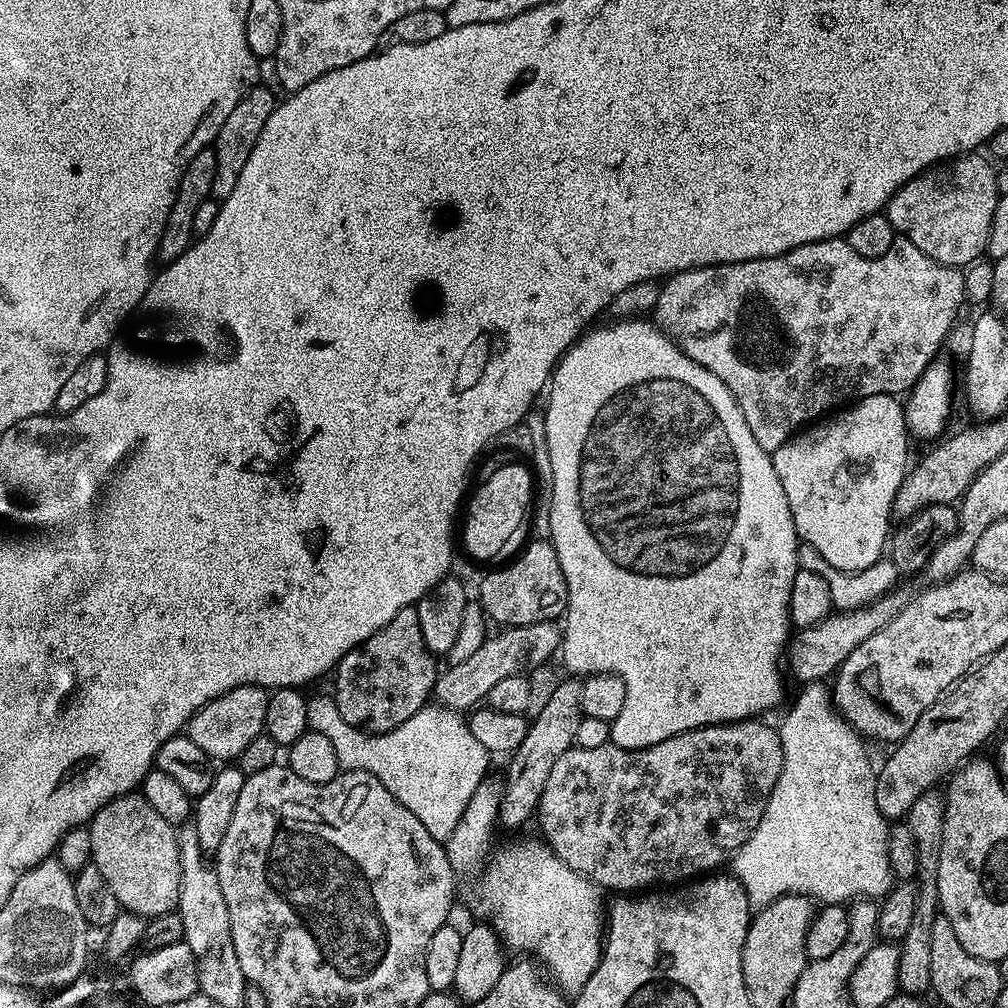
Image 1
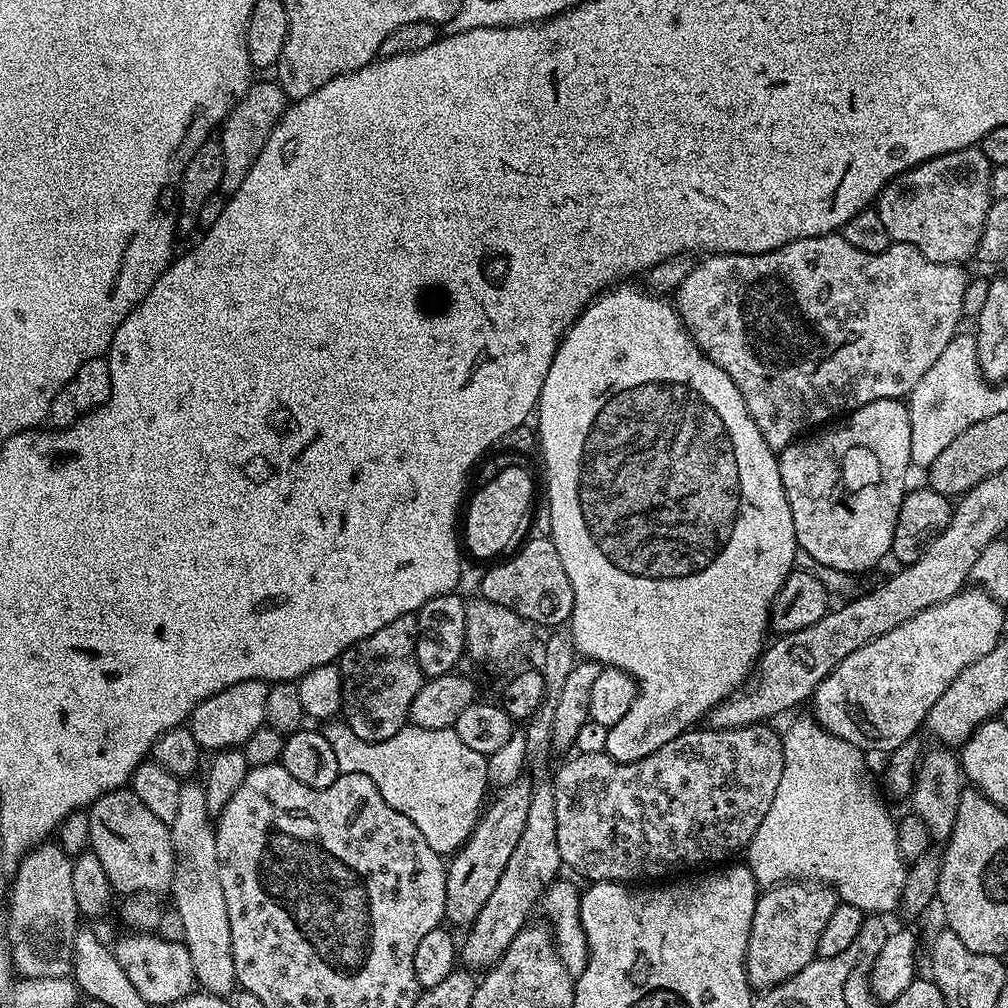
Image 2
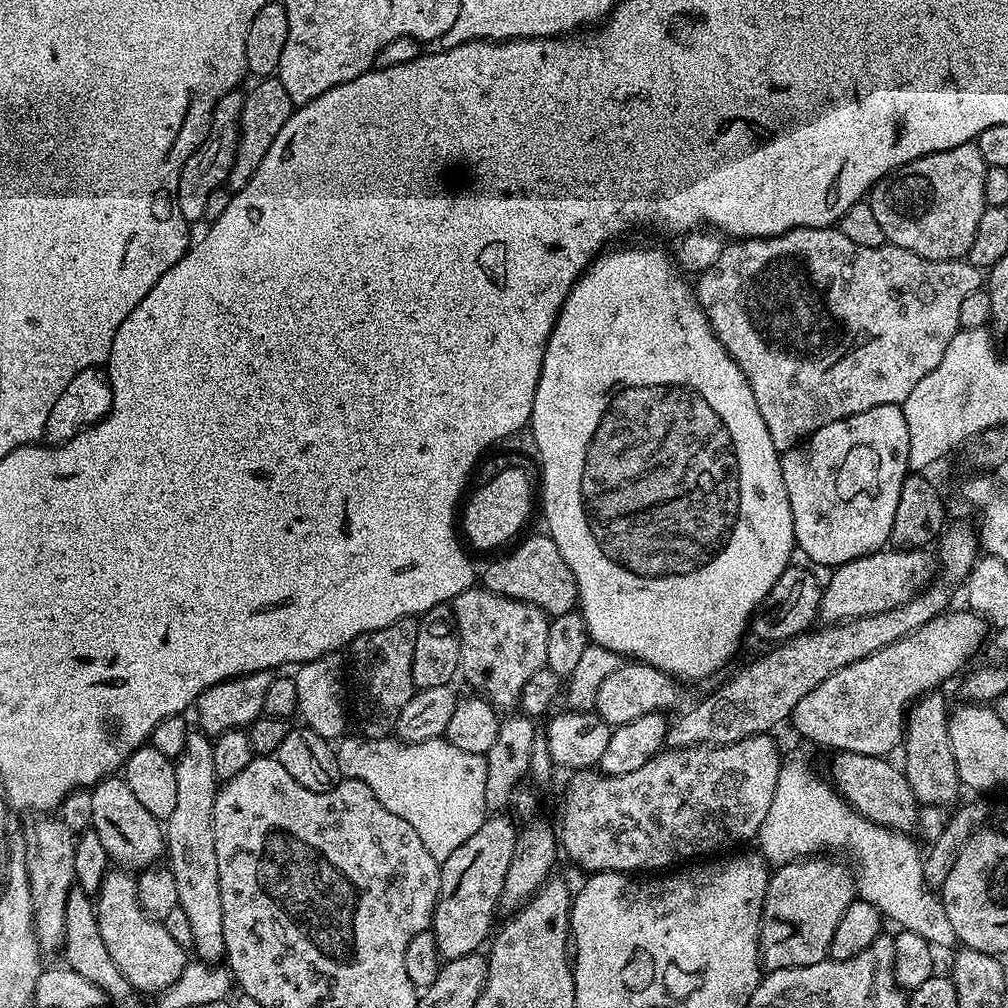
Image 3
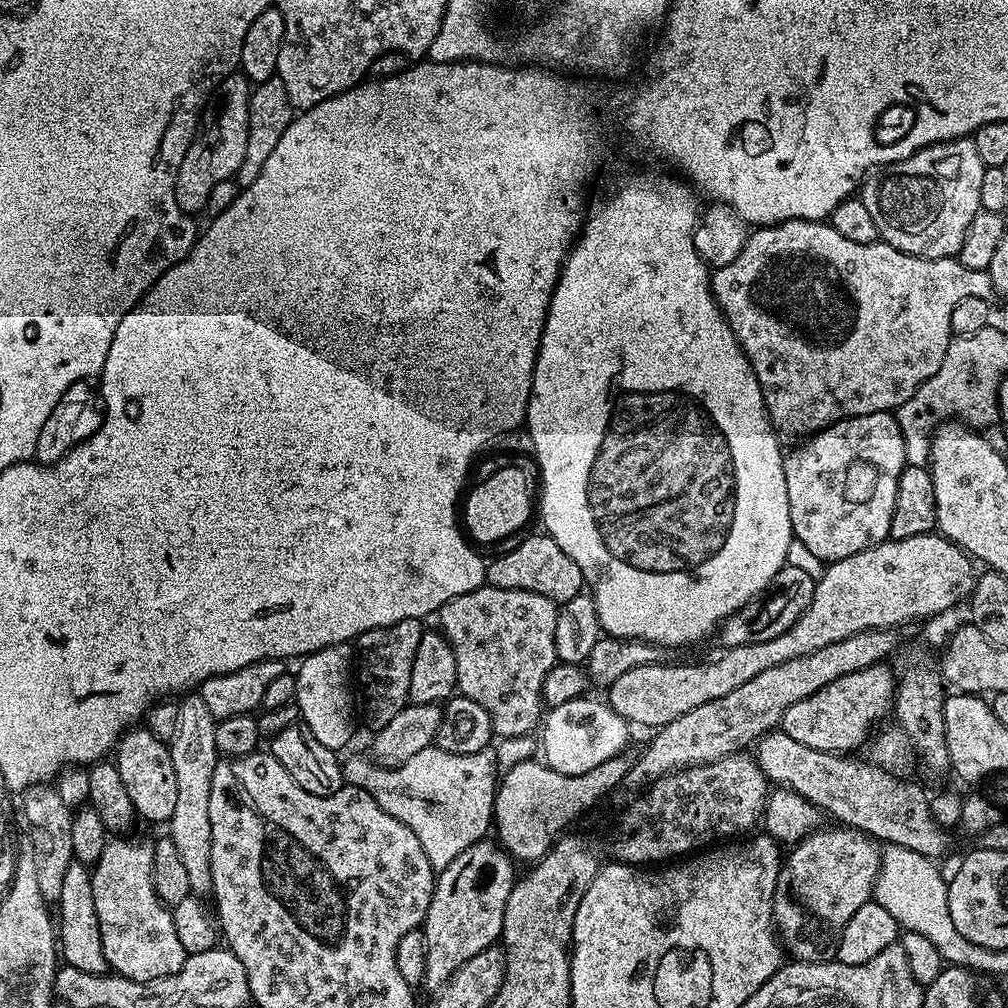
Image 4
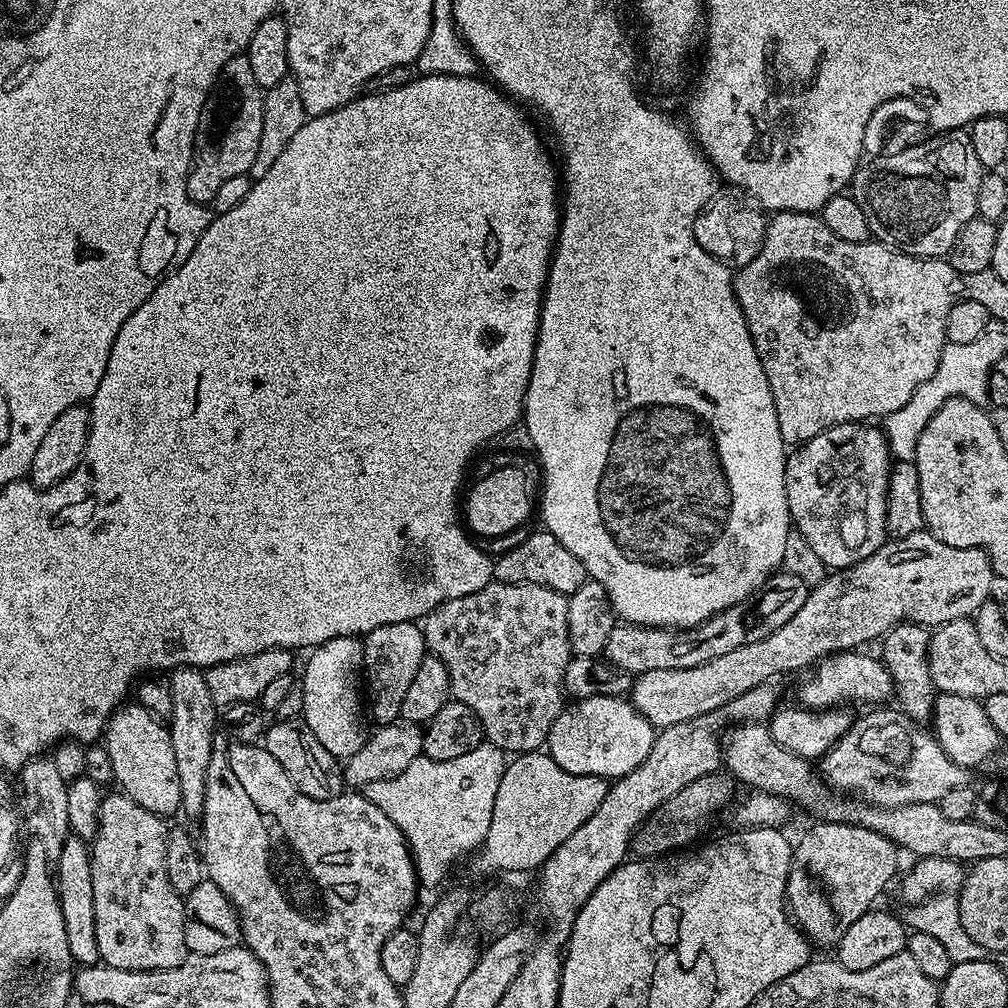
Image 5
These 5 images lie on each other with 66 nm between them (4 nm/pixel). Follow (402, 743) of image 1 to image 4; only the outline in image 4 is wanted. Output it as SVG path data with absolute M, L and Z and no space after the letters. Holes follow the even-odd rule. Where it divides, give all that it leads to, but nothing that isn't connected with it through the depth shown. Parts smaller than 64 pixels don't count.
M462 756L451 757L447 762L448 768L405 766L376 772L349 771L346 776L349 785L365 788L386 814L394 814L398 822L414 830L414 838L422 842L422 850L426 850L434 870L450 866L462 850L485 839L494 824L498 776L468 776L468 764Z

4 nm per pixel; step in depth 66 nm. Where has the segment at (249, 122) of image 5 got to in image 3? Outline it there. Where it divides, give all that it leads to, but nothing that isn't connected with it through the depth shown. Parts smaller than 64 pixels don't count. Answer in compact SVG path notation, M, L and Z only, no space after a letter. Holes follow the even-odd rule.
M237 90L228 92L216 103L216 108L212 112L212 125L202 142L202 146L198 146L194 150L194 154L190 154L190 158L186 158L186 162L180 167L180 173L176 179L174 189L174 199L180 206L182 218L186 221L203 221L204 211L206 210L206 198L210 198L213 190L225 187L228 183L230 166L234 164L236 143L240 137L238 125L244 98L245 93Z

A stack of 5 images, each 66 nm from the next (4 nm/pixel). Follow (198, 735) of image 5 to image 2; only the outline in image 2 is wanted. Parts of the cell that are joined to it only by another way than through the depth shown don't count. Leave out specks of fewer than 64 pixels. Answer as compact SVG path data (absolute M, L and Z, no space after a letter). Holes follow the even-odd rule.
M181 783L178 790L178 814L170 826L170 842L174 846L174 858L176 859L170 889L171 907L182 918L182 930L184 931L182 943L190 950L190 962L194 962L197 985L205 993L225 998L231 997L232 988L237 987L237 982L234 954L230 946L230 918L226 918L226 898L222 895L222 882L218 878L218 846L216 845L214 816L206 806L203 783Z

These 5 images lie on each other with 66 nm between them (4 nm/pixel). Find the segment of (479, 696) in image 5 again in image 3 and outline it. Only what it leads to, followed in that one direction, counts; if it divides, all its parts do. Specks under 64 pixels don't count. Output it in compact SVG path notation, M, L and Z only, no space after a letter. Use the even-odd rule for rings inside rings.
M473 586L458 594L450 602L450 607L460 639L460 672L468 679L468 684L472 687L469 689L483 696L497 710L515 709L519 705L526 682L530 682L530 678L534 678L534 674L538 674L538 670L547 665L546 638L550 623L548 613L533 604L494 594L483 586Z

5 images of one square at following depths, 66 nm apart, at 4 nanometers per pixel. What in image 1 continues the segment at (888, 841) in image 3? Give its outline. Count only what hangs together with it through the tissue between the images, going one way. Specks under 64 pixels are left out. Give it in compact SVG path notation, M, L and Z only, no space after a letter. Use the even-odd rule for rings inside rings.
M809 680L801 688L804 689L797 694L796 701L789 706L784 721L778 724L780 741L782 742L782 774L778 774L778 782L766 802L766 810L762 814L758 826L730 861L731 875L735 876L738 883L746 890L749 905L756 910L765 908L767 904L783 896L806 896L821 905L844 904L845 902L855 901L857 898L884 898L894 884L892 867L888 857L888 829L890 824L878 810L878 798L876 797L877 769L874 764L872 768L872 760L868 757L867 750L864 749L865 741L860 733L836 709L836 704L832 700L831 687L824 680Z

